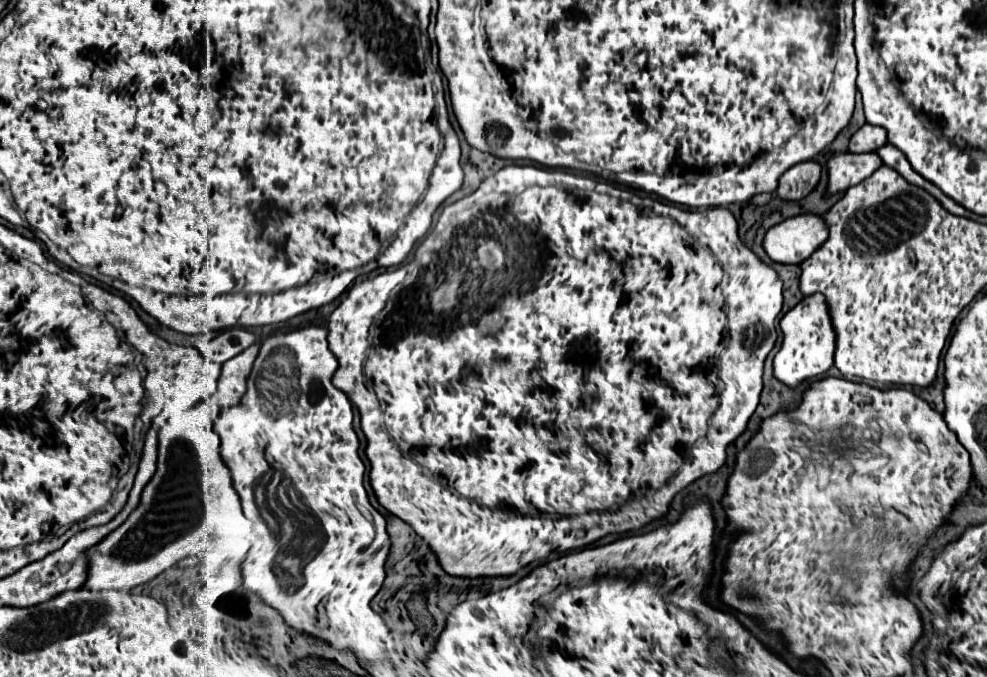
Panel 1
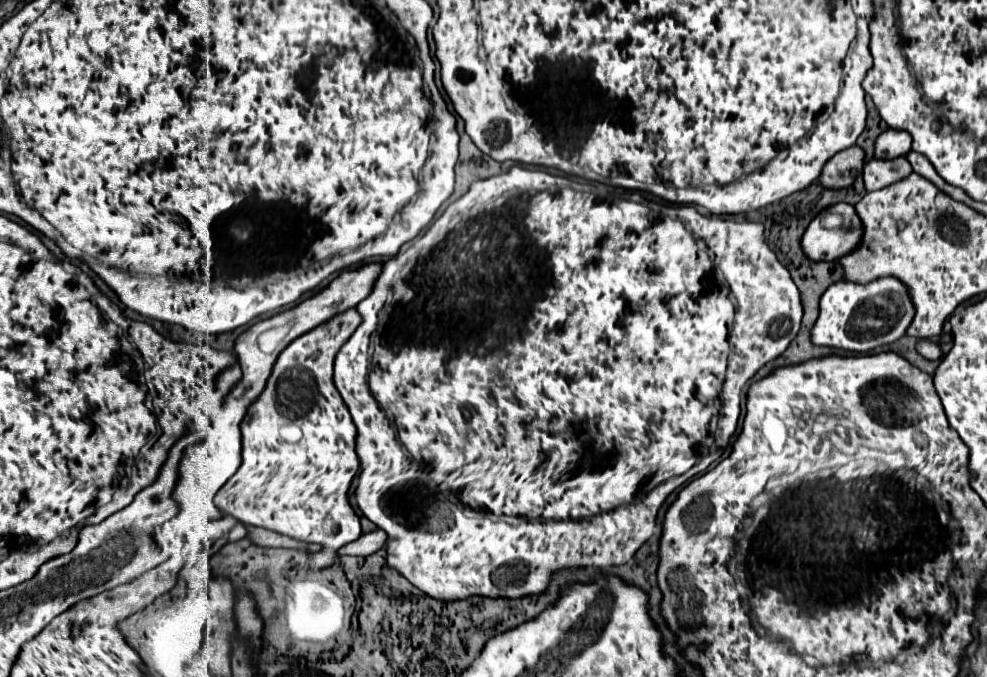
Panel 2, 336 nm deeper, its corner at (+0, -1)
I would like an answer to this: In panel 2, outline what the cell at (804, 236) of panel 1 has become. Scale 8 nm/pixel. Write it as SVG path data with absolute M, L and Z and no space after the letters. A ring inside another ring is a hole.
M840 202L840 204L834 204L826 210L822 210L810 222L810 226L802 234L800 246L802 246L802 252L806 258L810 258L814 262L820 262L820 260L832 262L832 260L842 258L842 254L852 252L858 246L860 238L862 238L862 224L860 224L860 218L858 218L854 206ZM826 214L840 214L842 224L840 224L840 220L832 220L833 223L830 222L831 220L824 220Z

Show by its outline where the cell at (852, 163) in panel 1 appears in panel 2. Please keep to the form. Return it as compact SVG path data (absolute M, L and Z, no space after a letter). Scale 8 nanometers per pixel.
M900 156L894 160L878 160L872 158L866 166L864 166L864 184L866 190L878 190L878 188L886 188L902 178L906 178L912 172L910 162Z

